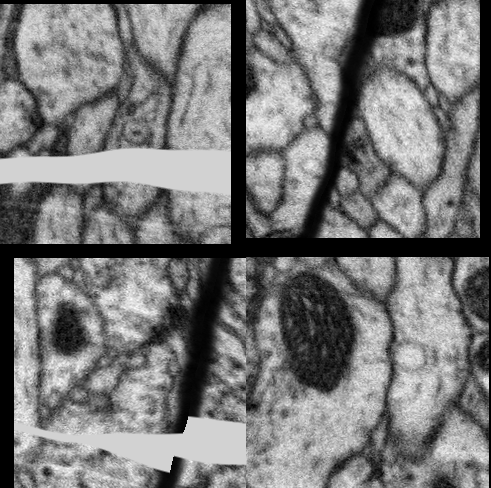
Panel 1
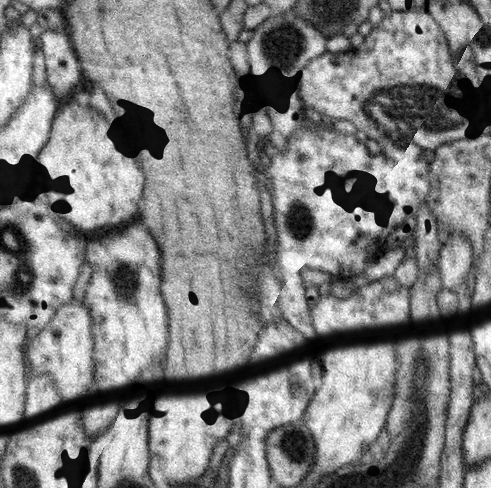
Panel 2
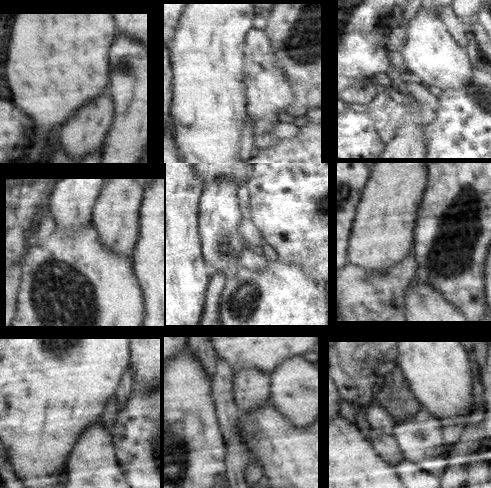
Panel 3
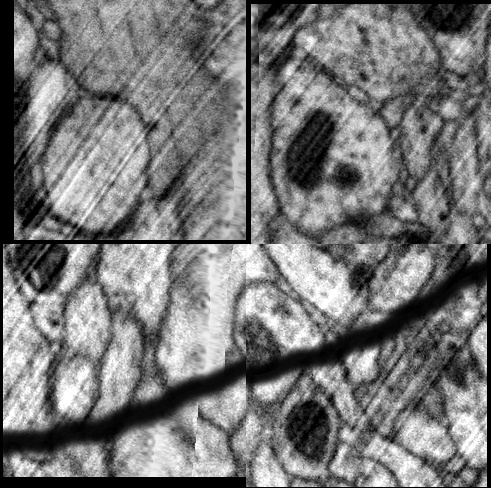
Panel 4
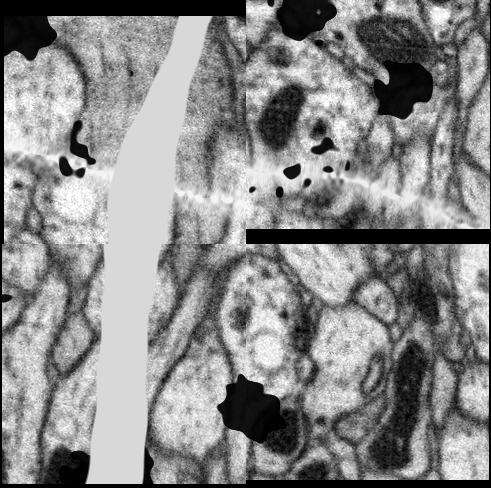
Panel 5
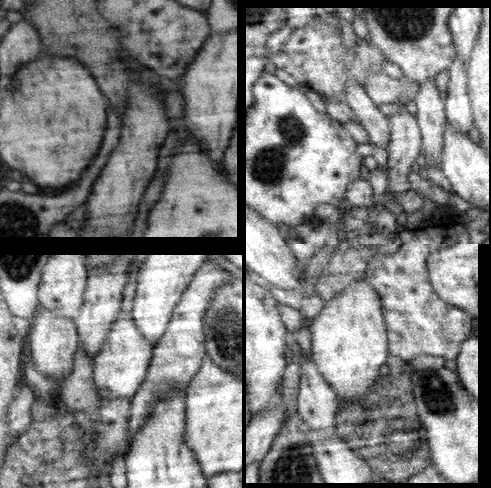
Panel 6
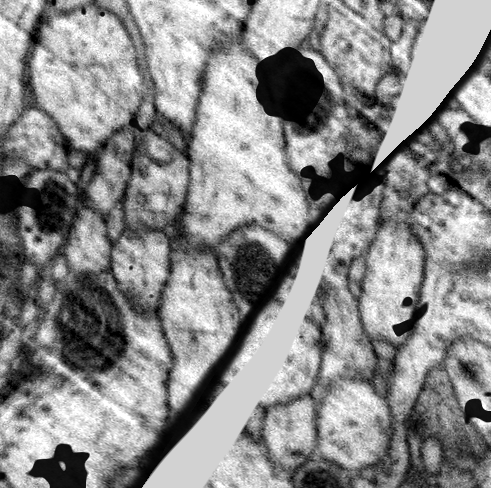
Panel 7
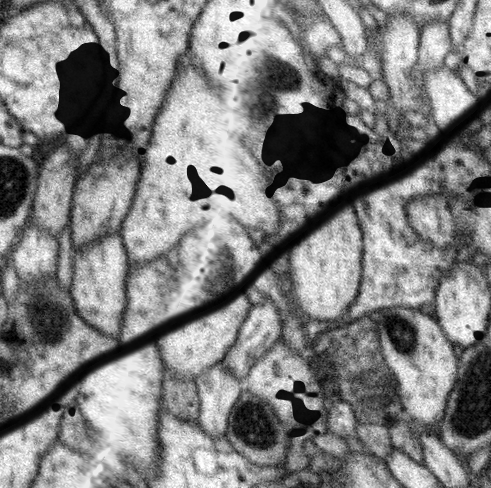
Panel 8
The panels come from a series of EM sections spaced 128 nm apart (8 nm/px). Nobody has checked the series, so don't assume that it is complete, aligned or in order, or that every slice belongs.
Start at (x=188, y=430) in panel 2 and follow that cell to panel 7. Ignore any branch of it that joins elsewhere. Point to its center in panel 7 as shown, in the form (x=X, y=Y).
(x=254, y=338)

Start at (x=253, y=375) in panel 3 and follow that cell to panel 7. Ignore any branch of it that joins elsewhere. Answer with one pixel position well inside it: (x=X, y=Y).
(x=291, y=434)

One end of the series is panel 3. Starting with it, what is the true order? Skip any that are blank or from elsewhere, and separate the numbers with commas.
3, 1, 7, 8, 6, 4, 5, 2

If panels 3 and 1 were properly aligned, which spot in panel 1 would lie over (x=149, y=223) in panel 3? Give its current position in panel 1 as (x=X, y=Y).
(x=140, y=236)

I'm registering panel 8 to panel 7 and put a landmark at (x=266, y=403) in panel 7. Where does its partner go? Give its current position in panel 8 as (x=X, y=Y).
(x=201, y=353)

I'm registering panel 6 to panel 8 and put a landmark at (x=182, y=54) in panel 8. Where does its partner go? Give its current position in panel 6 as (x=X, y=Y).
(x=184, y=88)

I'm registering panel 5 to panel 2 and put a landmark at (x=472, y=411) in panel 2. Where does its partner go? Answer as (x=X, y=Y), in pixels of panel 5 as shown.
(x=459, y=391)

